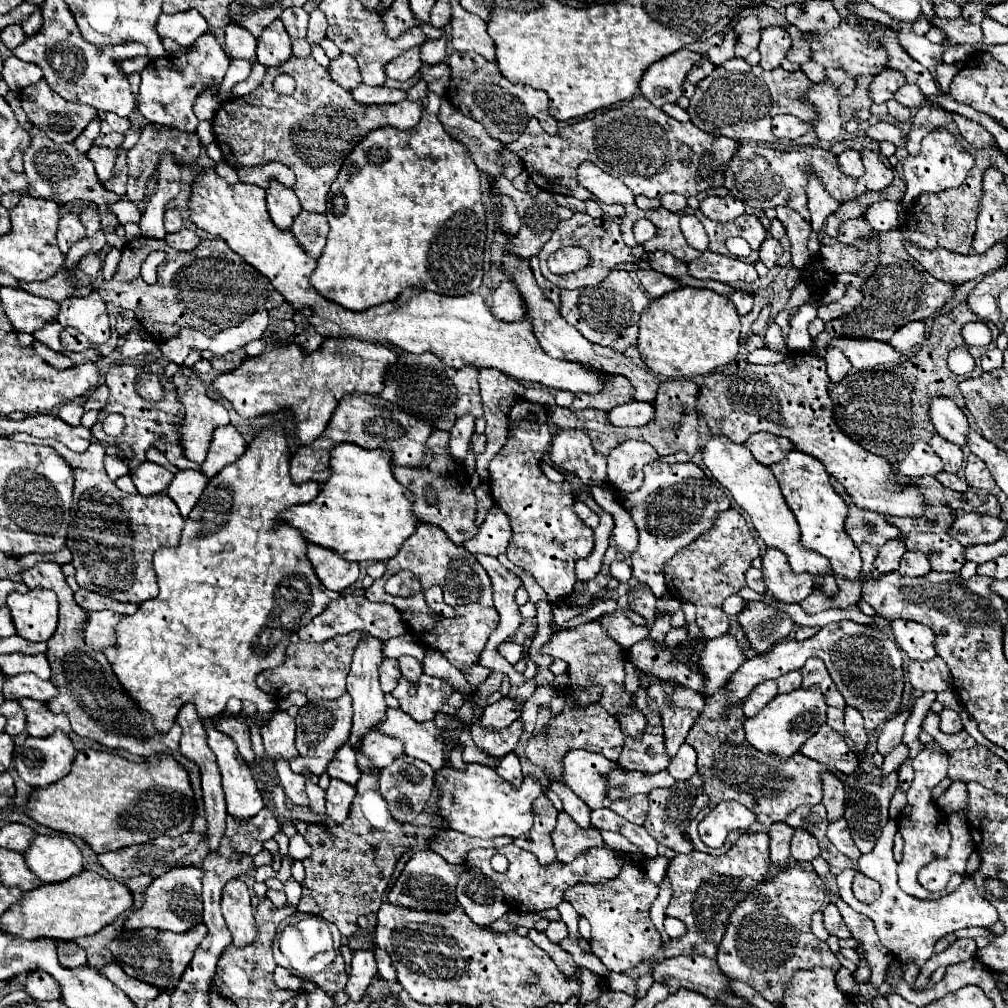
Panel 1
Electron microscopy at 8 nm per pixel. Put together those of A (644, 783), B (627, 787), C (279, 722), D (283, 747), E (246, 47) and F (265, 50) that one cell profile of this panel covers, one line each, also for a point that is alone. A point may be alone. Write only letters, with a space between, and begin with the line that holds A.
A B
C D
E
F

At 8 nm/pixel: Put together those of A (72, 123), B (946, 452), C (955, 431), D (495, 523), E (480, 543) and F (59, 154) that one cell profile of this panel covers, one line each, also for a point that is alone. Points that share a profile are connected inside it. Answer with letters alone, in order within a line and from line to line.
A
B
C
D E
F

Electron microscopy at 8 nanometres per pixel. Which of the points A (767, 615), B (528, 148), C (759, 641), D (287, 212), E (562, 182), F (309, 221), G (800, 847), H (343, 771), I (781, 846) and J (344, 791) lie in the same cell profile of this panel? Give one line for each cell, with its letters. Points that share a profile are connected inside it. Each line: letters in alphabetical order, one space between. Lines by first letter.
A C
B E
D
F
G
H
I
J

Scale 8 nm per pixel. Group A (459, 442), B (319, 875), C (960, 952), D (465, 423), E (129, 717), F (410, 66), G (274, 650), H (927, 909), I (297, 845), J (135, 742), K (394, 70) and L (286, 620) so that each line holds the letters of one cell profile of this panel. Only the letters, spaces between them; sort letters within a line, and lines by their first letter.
A D
B
C
E J
F K
G L
H
I

